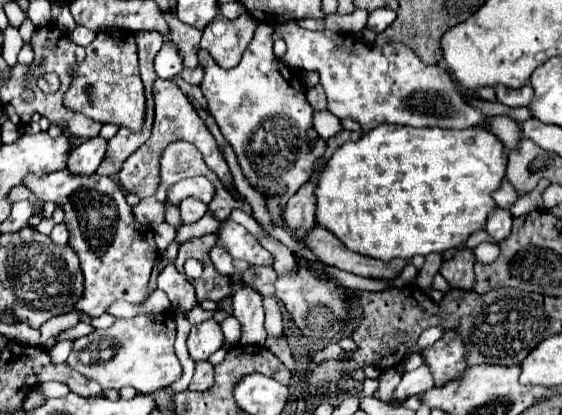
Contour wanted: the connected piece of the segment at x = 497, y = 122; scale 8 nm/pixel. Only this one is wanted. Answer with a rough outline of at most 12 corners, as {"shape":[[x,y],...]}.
{"shape":[[490,117],[492,133],[508,147],[518,143],[520,125],[510,117]]}

